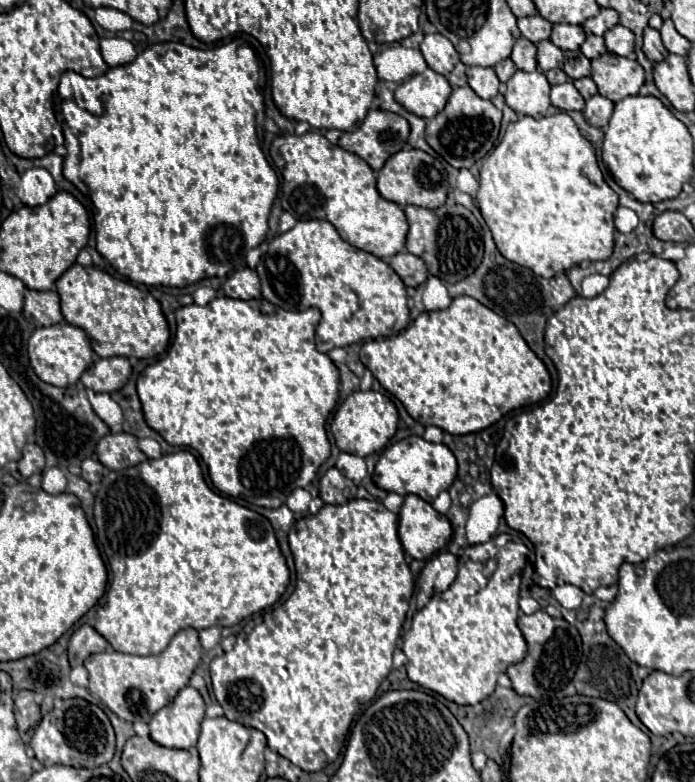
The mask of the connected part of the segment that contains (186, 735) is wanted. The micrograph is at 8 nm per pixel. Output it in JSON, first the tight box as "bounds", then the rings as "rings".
{"bounds":[150,686,206,750],"rings":[[[186,686],[150,720],[150,738],[166,748],[188,750],[196,746],[206,704],[198,690]]]}

